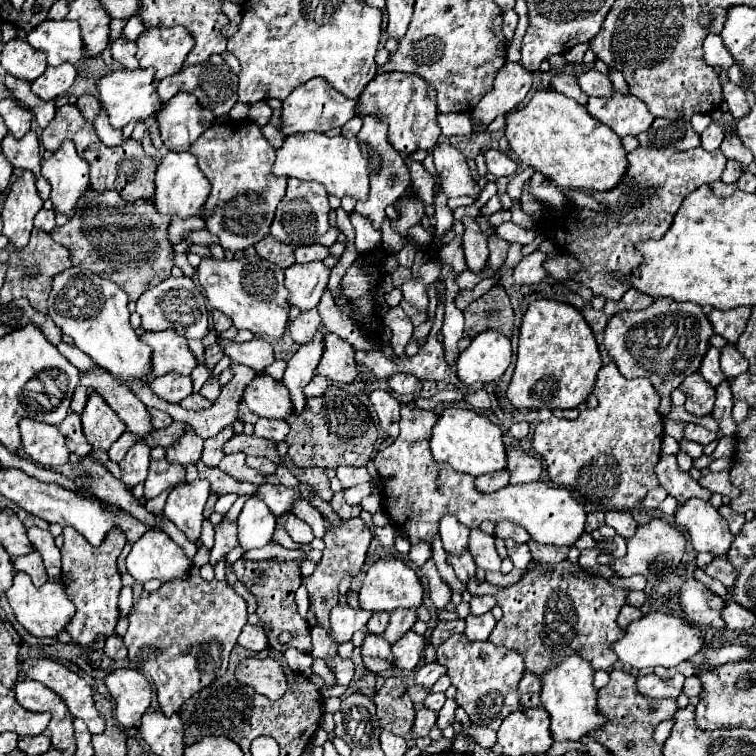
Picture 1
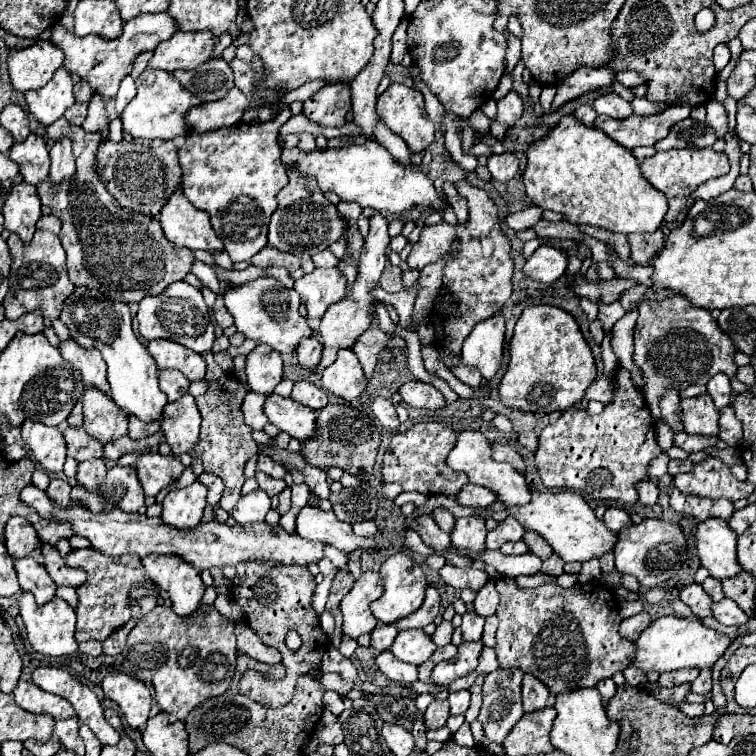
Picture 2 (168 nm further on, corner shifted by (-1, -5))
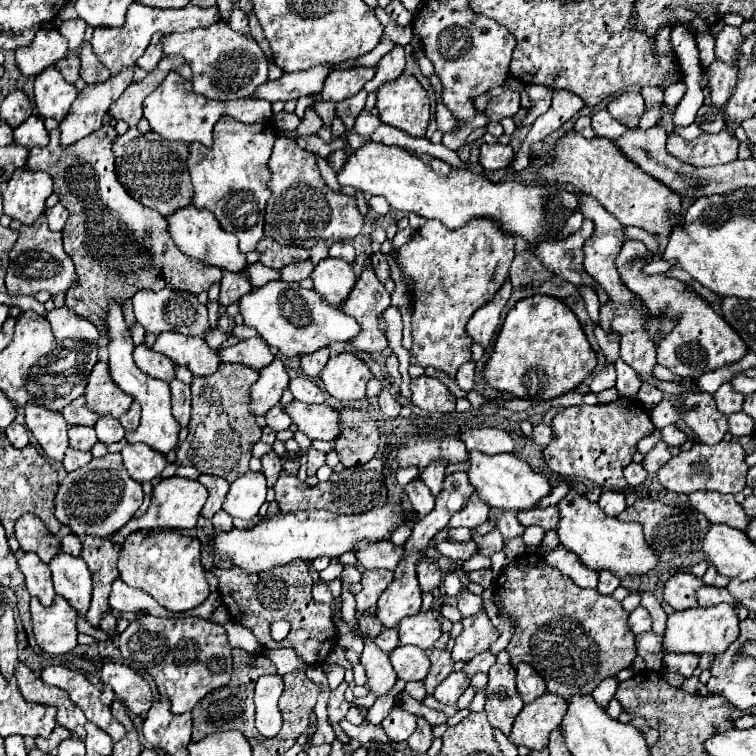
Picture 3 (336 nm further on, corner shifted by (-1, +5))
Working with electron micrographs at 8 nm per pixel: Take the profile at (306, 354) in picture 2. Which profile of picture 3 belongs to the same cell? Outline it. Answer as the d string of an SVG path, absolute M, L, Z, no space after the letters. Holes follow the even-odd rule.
M322 348L322 350L318 350L316 354L306 354L306 356L302 356L302 372L304 372L308 378L320 378L320 376L322 376L322 368L326 366L328 358L330 358L328 348Z

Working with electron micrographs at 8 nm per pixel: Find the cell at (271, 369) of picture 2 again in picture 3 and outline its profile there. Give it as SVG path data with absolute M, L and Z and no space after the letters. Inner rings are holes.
M276 358L270 366L260 370L260 378L252 384L250 390L250 410L254 416L266 416L282 398L282 392L288 388L288 374L280 358Z

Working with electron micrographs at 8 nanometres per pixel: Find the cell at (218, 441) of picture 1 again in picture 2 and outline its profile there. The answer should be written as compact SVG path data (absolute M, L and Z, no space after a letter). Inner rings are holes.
M204 352L202 358L206 360L207 370L205 378L210 383L210 390L196 398L198 410L202 414L202 430L200 430L200 442L192 450L192 456L198 456L202 452L204 472L216 474L224 480L226 486L226 512L232 512L240 499L240 488L244 484L244 464L256 454L256 442L252 440L252 430L244 424L240 404L250 390L248 384L238 382L235 377L227 374L214 362L212 352Z

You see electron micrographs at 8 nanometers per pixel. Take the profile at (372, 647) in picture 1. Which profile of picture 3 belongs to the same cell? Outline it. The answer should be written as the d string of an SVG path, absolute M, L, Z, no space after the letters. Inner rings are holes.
M398 646L390 652L390 662L398 674L398 678L406 682L424 680L430 670L428 654L416 646Z

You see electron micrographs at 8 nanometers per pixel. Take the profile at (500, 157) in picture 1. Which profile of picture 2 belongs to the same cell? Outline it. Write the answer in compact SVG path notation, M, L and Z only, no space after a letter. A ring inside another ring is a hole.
M512 152L494 154L488 158L488 170L494 180L510 182L518 172L518 158Z

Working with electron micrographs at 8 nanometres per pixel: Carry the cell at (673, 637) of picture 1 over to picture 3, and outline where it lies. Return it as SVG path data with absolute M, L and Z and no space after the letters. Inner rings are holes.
M712 606L712 608L688 608L682 612L672 612L668 616L668 628L664 634L666 652L694 652L694 654L720 654L724 652L738 636L738 616L734 606Z

